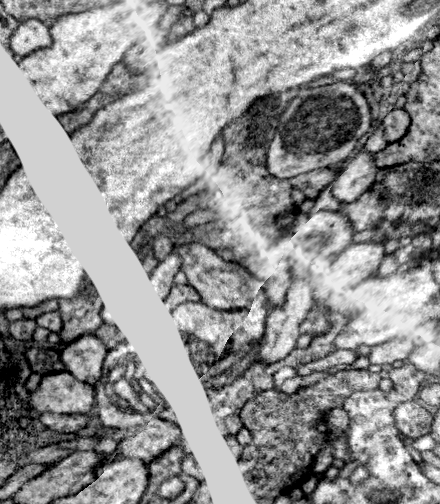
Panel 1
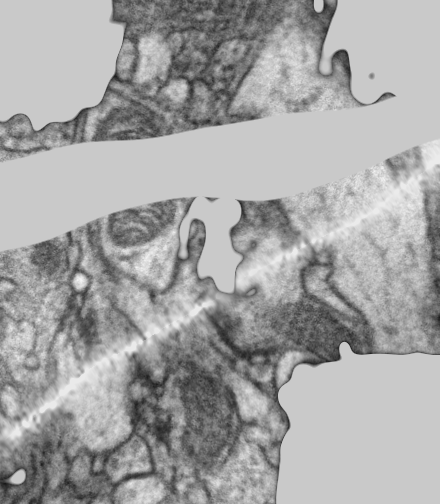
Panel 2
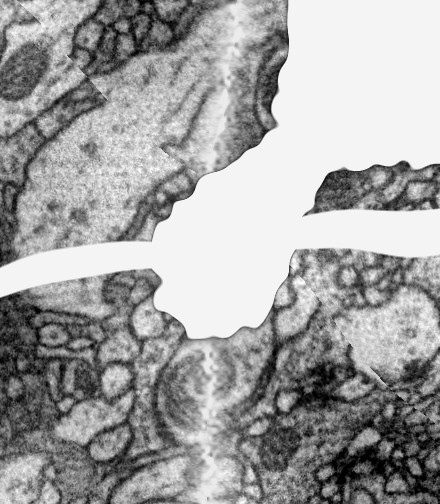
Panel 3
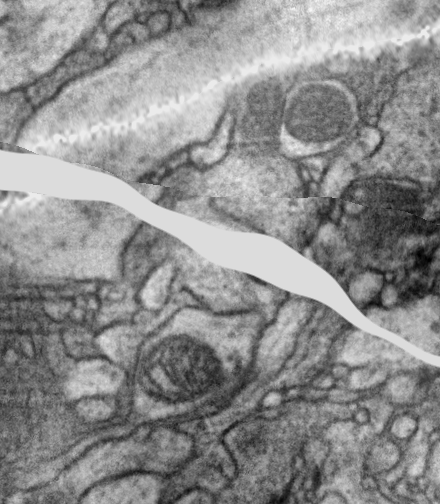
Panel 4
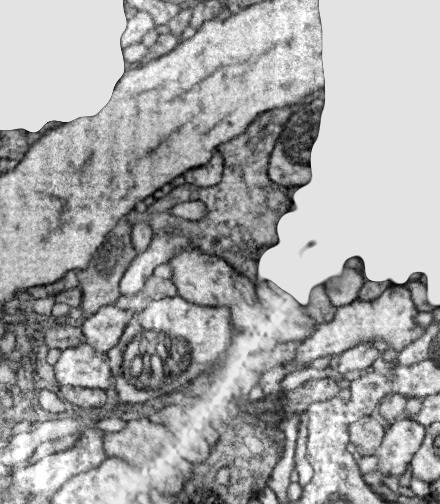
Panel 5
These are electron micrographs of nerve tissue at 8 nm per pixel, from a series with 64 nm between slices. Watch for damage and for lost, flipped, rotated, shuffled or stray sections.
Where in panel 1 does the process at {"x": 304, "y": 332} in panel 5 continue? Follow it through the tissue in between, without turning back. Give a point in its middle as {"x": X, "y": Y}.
{"x": 317, "y": 323}

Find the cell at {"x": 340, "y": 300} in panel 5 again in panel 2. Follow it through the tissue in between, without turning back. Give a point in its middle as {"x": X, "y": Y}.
{"x": 155, "y": 369}

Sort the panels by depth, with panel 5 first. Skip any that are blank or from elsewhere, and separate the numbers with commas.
5, 1, 4, 2, 3

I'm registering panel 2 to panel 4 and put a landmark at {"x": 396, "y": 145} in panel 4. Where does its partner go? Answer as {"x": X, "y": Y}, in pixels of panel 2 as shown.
{"x": 262, "y": 476}

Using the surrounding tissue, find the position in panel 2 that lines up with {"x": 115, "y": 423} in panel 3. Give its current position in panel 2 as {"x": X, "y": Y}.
{"x": 139, "y": 72}

